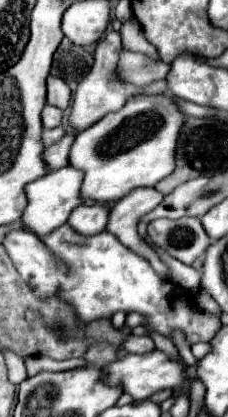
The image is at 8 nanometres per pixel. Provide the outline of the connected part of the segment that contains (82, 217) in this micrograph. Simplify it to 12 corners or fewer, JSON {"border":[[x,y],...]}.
{"border":[[103,202],[81,204],[67,222],[85,236],[107,226],[111,208]]}

